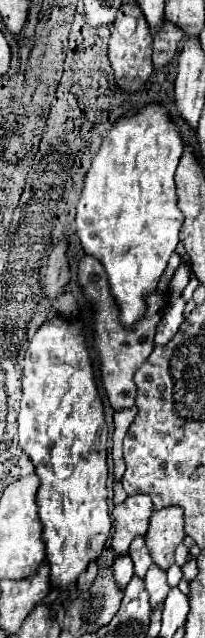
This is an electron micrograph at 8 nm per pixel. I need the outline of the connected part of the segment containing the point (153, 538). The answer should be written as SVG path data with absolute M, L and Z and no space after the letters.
M166 506L162 510L156 510L150 516L150 528L146 532L146 546L150 548L152 554L152 562L158 564L160 568L170 568L174 564L174 550L176 546L184 540L184 514L180 506Z

